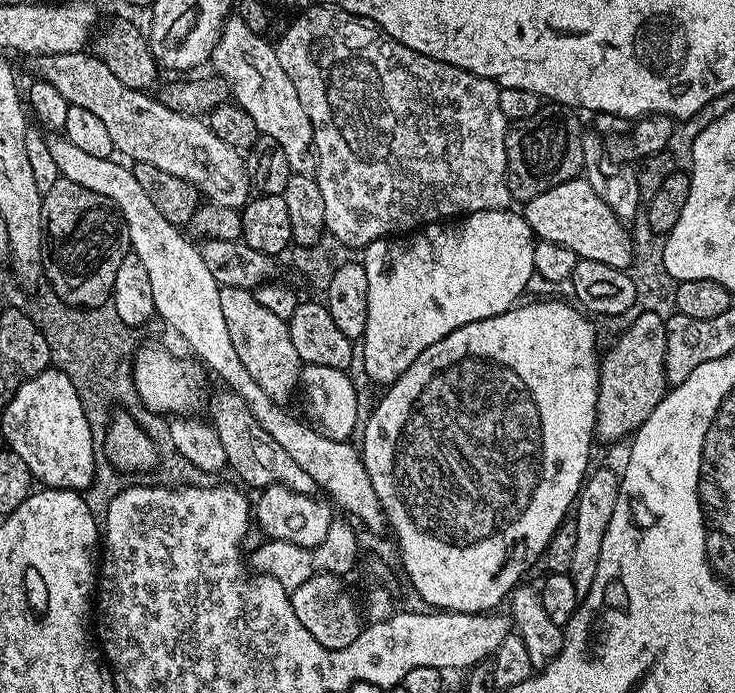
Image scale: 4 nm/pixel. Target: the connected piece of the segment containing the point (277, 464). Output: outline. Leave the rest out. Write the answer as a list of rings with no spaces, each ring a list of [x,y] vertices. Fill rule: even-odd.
[[[221,391],[212,400],[210,423],[215,428],[218,438],[222,438],[227,467],[233,468],[250,487],[256,488],[255,490],[269,488],[271,484],[284,484],[287,488],[293,488],[295,492],[315,493],[318,487],[314,479],[310,478],[273,438],[267,436],[255,421],[254,415],[246,408],[242,398],[232,391]]]

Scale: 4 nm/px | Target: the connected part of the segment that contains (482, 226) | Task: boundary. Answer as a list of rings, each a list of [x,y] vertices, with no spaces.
[[[499,208],[498,210],[470,212],[467,216],[457,219],[455,222],[425,224],[423,228],[413,231],[411,234],[401,235],[399,238],[375,240],[370,242],[367,248],[363,249],[362,256],[364,257],[362,257],[362,263],[366,270],[366,282],[368,283],[366,330],[362,341],[362,347],[364,347],[364,372],[374,383],[380,384],[379,386],[393,384],[410,366],[410,362],[414,362],[414,358],[418,358],[418,354],[422,354],[422,350],[434,346],[434,342],[446,338],[446,334],[450,334],[470,322],[478,322],[479,320],[485,320],[491,316],[507,312],[509,308],[513,307],[521,299],[519,296],[523,294],[524,287],[531,282],[532,278],[534,279],[534,252],[537,239],[532,235],[532,228],[526,223],[523,215],[519,211],[512,211]]]

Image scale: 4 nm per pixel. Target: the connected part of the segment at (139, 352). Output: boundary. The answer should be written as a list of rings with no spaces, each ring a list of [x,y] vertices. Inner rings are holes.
[[[148,344],[137,347],[132,362],[132,381],[136,387],[136,399],[148,407],[152,414],[192,414],[197,411],[204,392],[205,369],[195,359],[183,360],[164,348]]]

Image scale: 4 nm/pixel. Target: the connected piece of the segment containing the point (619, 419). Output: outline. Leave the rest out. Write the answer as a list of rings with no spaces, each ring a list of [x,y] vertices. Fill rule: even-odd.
[[[637,311],[631,317],[632,325],[613,342],[602,356],[600,385],[596,403],[595,435],[604,440],[631,437],[650,418],[669,387],[664,373],[666,354],[665,317],[653,312]]]

